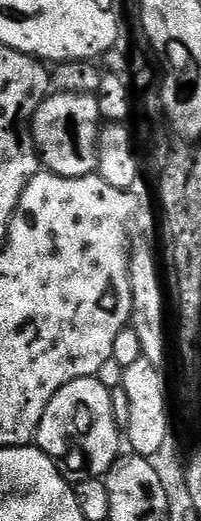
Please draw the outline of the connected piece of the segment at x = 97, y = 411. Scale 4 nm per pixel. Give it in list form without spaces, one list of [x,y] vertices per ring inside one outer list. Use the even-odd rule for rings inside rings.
[[[97,377],[67,383],[67,387],[47,403],[47,411],[43,411],[43,419],[37,428],[35,445],[57,463],[57,470],[70,483],[92,477],[104,478],[123,453],[123,433],[112,415],[110,390],[103,387]]]

